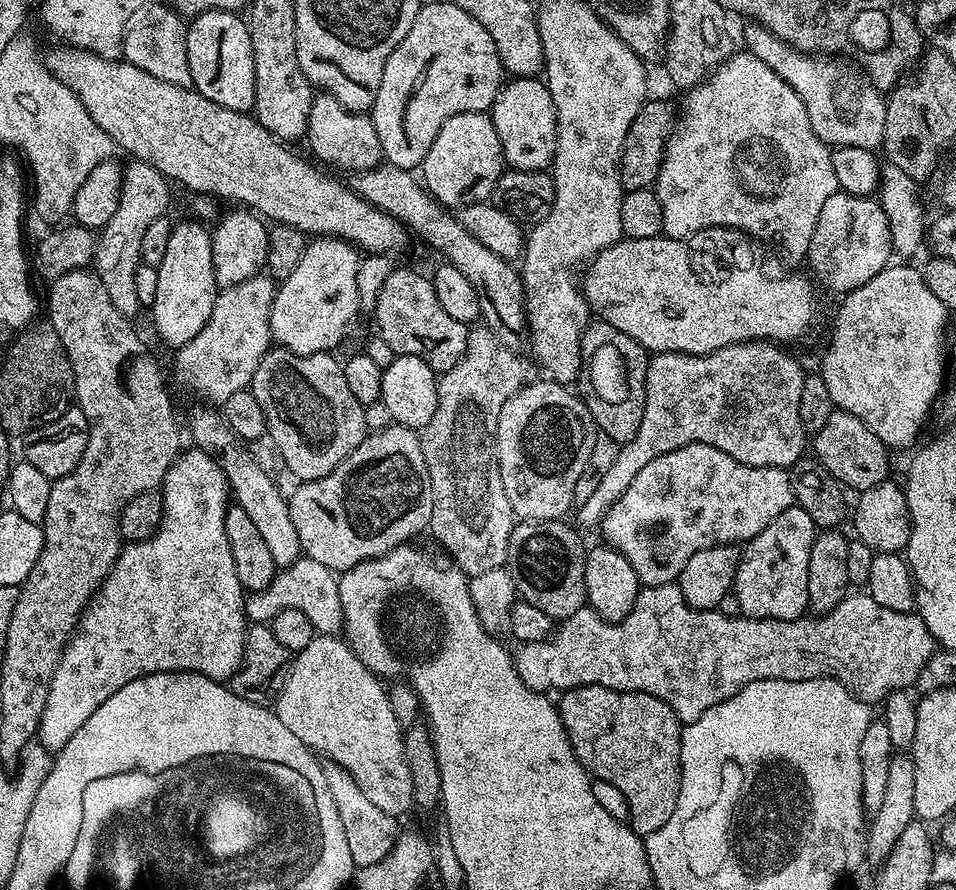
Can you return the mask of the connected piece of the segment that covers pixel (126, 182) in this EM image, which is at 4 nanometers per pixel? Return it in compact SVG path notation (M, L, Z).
M135 158L123 165L122 194L118 202L118 210L114 210L114 218L99 229L96 242L96 258L94 270L98 278L102 278L102 286L106 286L106 294L110 294L110 302L123 316L135 318L142 312L138 302L138 293L134 283L134 274L138 274L140 255L142 254L142 238L150 222L165 215L168 208L168 187L170 181L159 169Z

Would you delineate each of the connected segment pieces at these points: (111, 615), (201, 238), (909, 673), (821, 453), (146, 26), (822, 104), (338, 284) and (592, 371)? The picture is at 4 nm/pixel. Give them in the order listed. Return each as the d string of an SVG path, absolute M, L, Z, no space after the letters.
M195 446L190 450L181 451L175 462L170 466L162 485L162 495L164 498L164 516L160 519L160 527L148 540L138 540L121 547L120 556L114 562L110 574L96 591L91 602L88 603L84 613L80 616L80 622L76 625L76 631L72 633L71 640L64 647L62 658L58 662L58 670L54 670L54 678L50 682L50 694L46 698L46 710L42 710L42 722L38 733L38 744L44 748L49 748L52 754L60 752L86 726L86 718L102 706L122 686L134 682L143 676L149 676L155 672L197 672L199 676L205 676L211 680L221 682L231 681L232 675L240 668L240 663L244 661L244 634L246 631L246 617L244 614L244 602L246 593L244 587L238 582L238 570L234 570L234 554L230 554L230 542L226 538L226 514L230 507L230 489L226 474L220 468L219 459L213 453Z
M188 218L185 224L177 223L170 234L170 243L162 258L158 274L158 295L150 309L152 324L156 332L172 344L173 349L181 348L210 318L218 295L218 285L214 278L214 254L212 253L212 233L203 223Z
M679 583L644 586L626 618L609 622L585 606L567 616L548 639L520 644L514 652L516 673L526 687L545 694L551 693L551 688L567 690L591 684L619 692L645 692L666 702L682 722L691 722L702 718L710 706L718 706L718 702L759 680L816 680L827 676L846 686L864 704L879 705L889 692L911 689L938 648L926 622L915 611L886 610L867 594L849 594L834 610L799 620L753 620L743 614L727 620L722 613L691 608L682 598Z
M833 410L829 420L826 421L826 426L822 426L822 430L814 433L813 440L816 441L813 444L811 441L810 448L811 451L812 448L816 451L816 456L820 459L819 467L840 481L845 489L873 488L883 480L889 479L889 449L885 448L884 443L876 437L874 430L870 430L866 422L854 418L854 414Z
M146 2L134 14L130 14L124 31L123 59L129 64L138 66L138 70L146 70L146 74L162 82L190 88L192 79L190 78L190 58L186 54L187 37L188 24L185 17L167 3Z
M752 22L747 26L743 47L766 62L766 66L770 66L770 70L781 76L796 91L798 98L802 98L802 106L806 106L806 114L810 114L810 126L814 126L814 134L818 134L822 143L832 148L858 146L869 150L879 149L883 145L886 96L874 86L863 68L844 58L800 52L779 40L761 24Z
M331 234L316 238L309 243L307 250L302 254L302 262L290 278L279 281L276 296L272 300L272 312L268 315L272 339L279 347L287 352L299 356L318 354L319 352L332 352L344 340L352 319L362 311L358 298L358 266L361 253L347 240L341 240Z
M603 322L589 323L580 347L582 362L578 377L578 395L588 408L591 423L618 445L630 442L638 434L644 409L644 383L649 353L622 330Z

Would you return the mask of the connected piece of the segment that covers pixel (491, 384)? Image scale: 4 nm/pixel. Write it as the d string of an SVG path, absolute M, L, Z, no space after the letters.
M473 327L464 357L439 377L434 418L419 433L434 494L430 532L469 578L508 563L514 517L502 486L496 431L502 406L526 383L524 364L516 355L491 328Z

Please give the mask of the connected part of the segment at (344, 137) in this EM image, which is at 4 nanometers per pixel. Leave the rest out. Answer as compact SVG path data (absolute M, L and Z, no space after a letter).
M327 94L317 95L313 99L308 119L307 140L313 154L317 156L317 161L322 160L336 168L345 168L348 174L376 168L384 160L382 142L378 138L378 130L371 115L346 110L346 106L338 102L338 98Z

